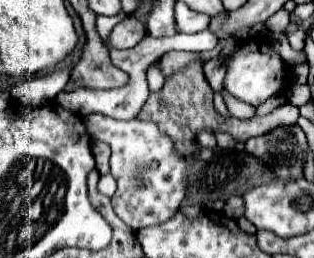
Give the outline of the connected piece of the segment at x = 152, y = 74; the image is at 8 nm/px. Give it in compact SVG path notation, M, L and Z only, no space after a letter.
M153 63L147 71L147 81L149 81L149 91L159 91L163 87L163 73L161 73L161 67L159 63Z

